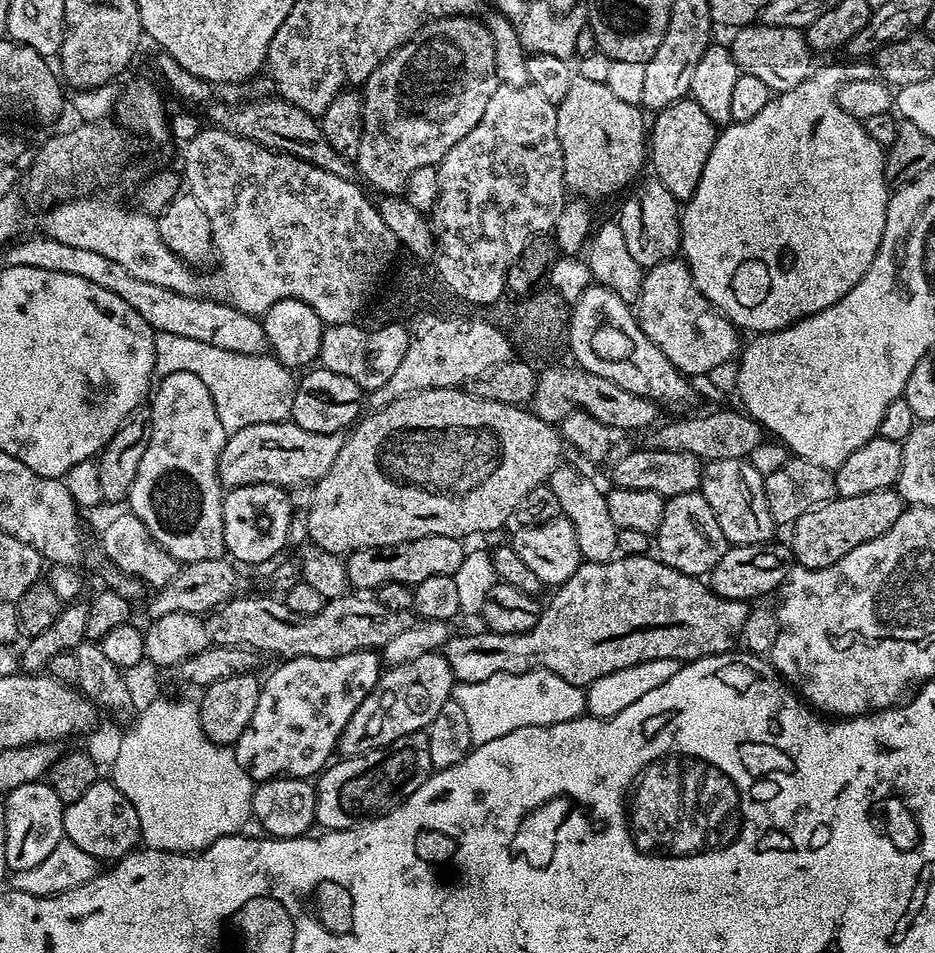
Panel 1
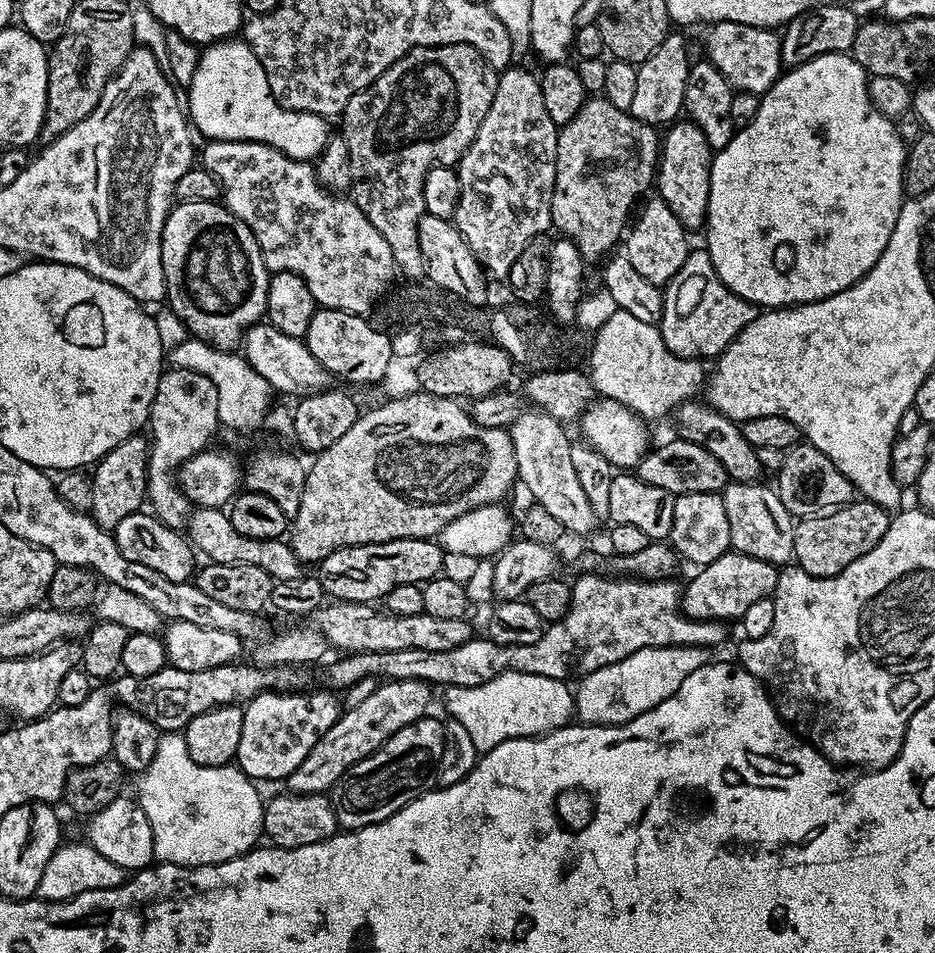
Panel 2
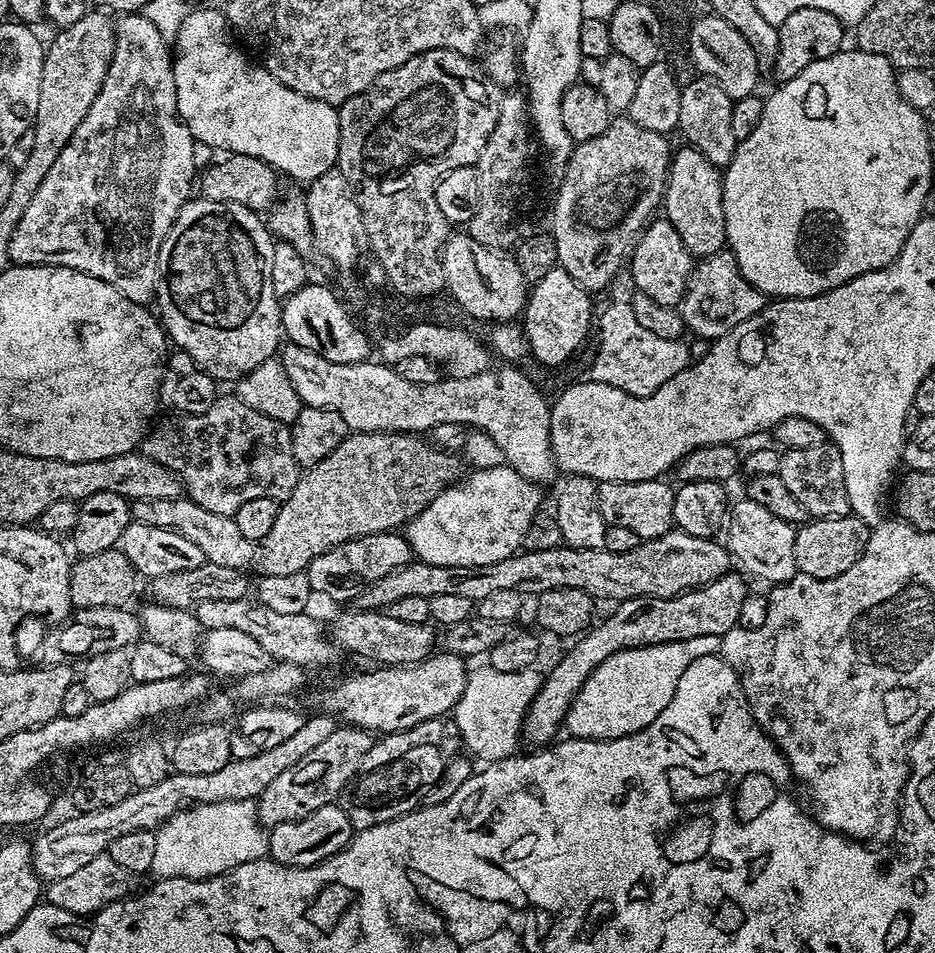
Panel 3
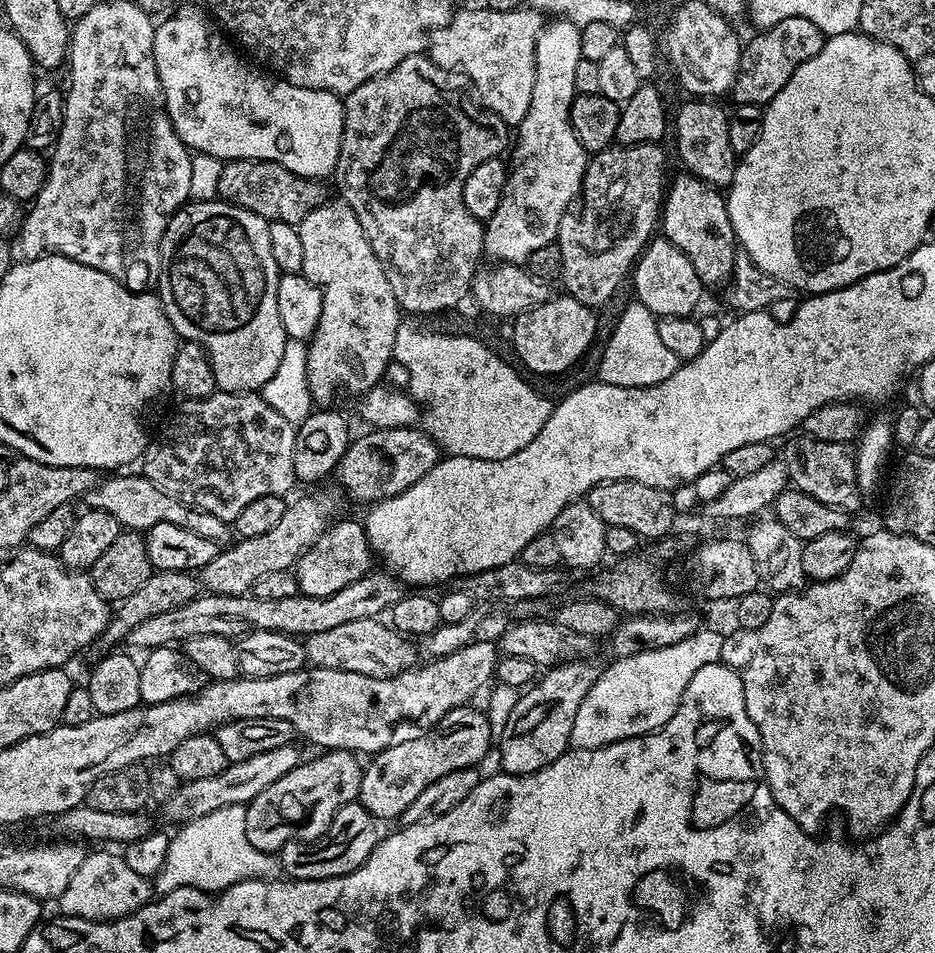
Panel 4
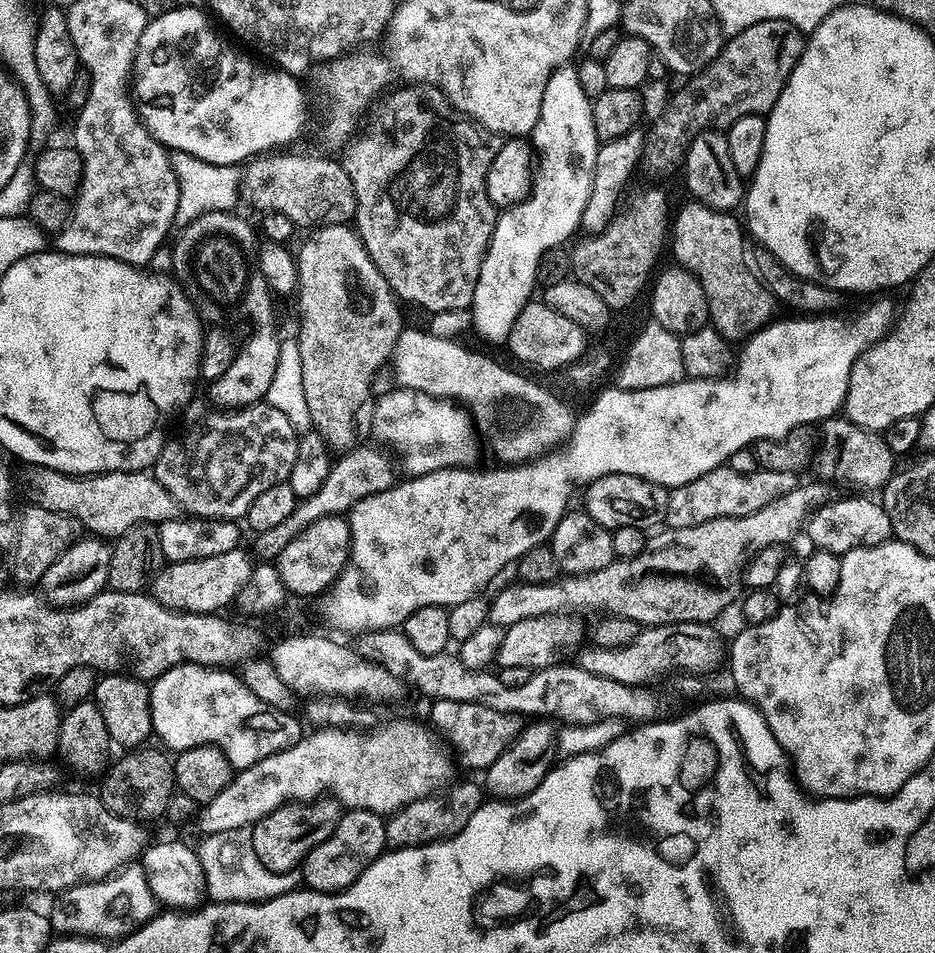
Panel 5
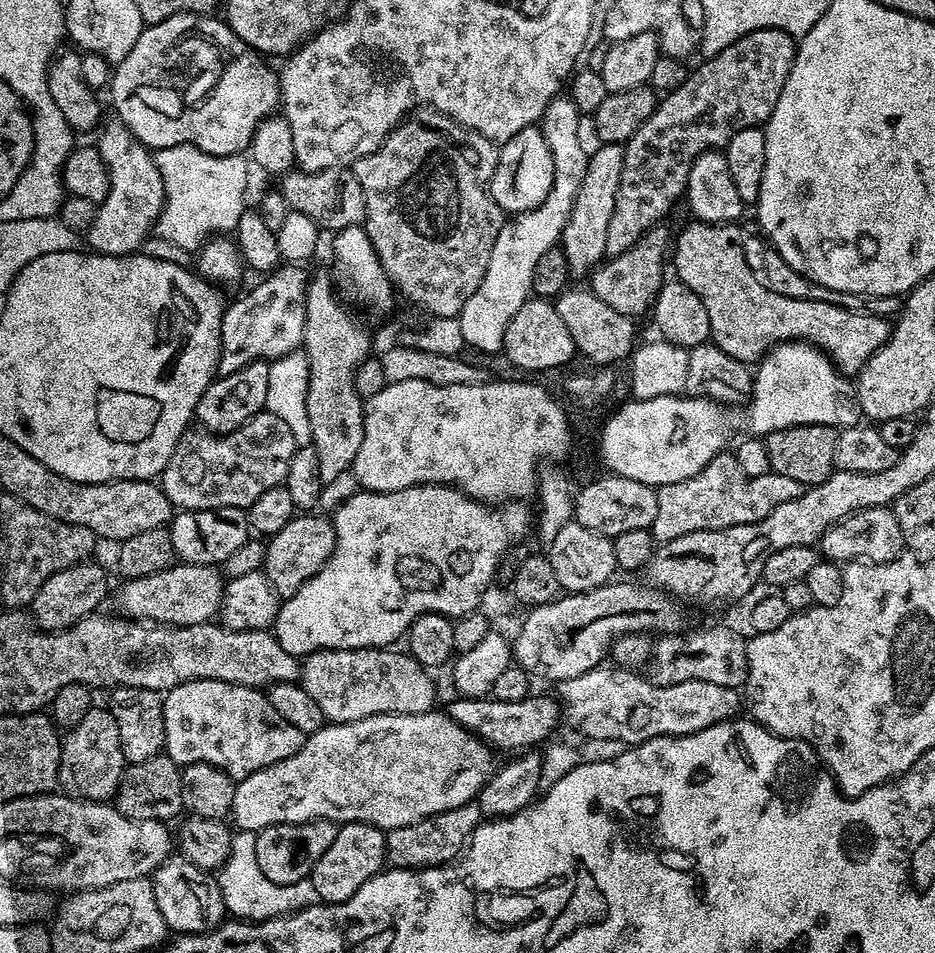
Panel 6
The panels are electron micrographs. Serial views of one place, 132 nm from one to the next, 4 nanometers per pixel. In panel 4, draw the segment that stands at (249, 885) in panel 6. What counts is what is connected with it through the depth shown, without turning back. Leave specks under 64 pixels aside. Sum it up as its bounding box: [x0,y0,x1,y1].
[154,806,281,893]

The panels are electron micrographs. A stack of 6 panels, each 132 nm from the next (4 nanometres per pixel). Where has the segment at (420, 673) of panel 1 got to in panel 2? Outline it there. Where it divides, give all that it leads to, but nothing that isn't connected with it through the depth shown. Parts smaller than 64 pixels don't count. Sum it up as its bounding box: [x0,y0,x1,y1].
[286,680,433,796]

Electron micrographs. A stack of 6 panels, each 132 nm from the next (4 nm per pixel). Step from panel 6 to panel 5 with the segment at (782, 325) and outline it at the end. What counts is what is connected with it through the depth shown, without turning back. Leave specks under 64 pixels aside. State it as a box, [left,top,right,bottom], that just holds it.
[670,202,774,342]

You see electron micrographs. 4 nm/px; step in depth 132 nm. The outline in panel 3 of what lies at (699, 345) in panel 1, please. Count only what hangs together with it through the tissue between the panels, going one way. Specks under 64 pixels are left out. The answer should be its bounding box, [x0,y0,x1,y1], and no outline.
[678,246,765,342]

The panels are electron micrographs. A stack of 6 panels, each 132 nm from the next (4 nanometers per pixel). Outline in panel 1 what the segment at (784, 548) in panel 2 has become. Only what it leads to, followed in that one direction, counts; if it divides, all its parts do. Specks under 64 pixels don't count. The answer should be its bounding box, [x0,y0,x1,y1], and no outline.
[699,458,778,545]

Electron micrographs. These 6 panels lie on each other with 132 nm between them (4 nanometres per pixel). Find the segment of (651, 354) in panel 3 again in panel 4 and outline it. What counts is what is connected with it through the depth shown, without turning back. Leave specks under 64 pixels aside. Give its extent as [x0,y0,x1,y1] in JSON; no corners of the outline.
[598,301,680,388]

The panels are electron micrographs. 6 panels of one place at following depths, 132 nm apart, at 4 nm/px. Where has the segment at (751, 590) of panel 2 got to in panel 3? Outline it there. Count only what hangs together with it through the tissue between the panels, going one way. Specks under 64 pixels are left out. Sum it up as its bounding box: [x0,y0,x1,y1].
[523,570,750,746]

